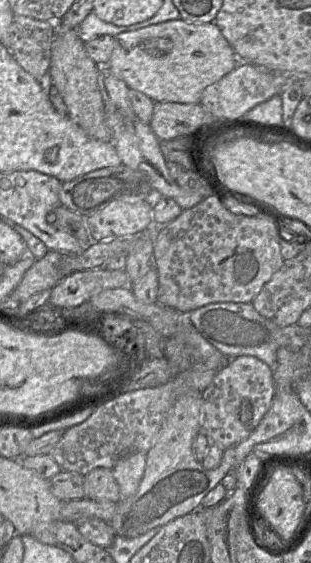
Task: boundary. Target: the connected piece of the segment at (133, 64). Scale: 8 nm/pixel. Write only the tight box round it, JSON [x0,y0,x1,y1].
[107,19,240,103]

